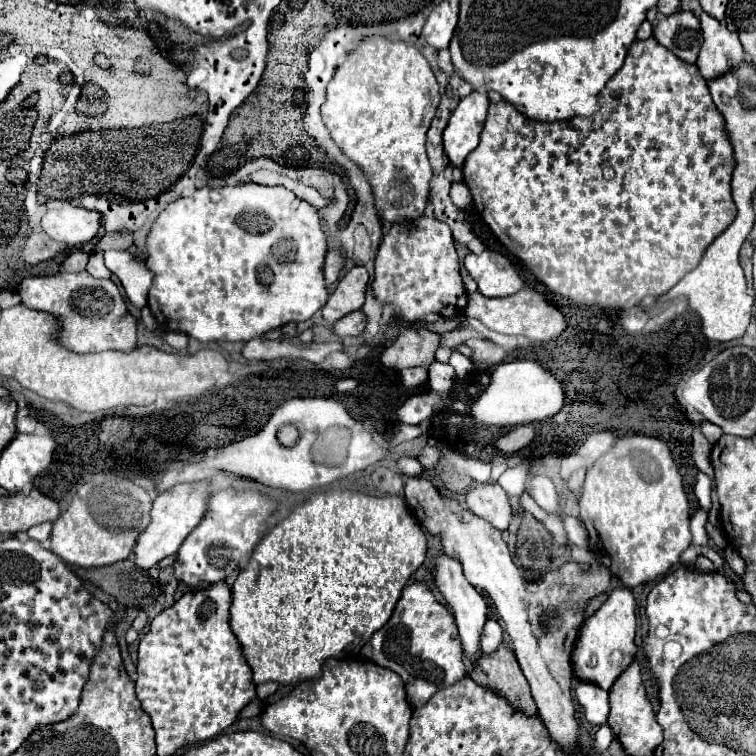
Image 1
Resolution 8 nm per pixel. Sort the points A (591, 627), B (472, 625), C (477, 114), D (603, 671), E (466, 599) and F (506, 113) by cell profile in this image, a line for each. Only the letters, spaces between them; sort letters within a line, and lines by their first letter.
A D
B E
C
F

